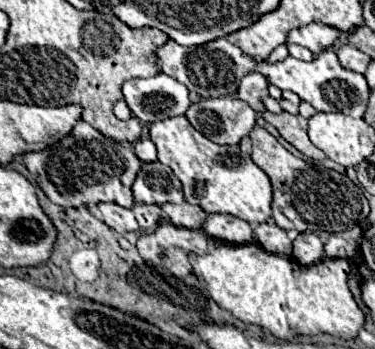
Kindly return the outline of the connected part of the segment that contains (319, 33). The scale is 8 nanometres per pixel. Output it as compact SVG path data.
M310 23L306 27L298 27L298 29L288 31L286 41L308 47L312 53L320 53L320 51L332 47L332 43L338 39L338 35L340 35L338 29L318 27L318 23Z

